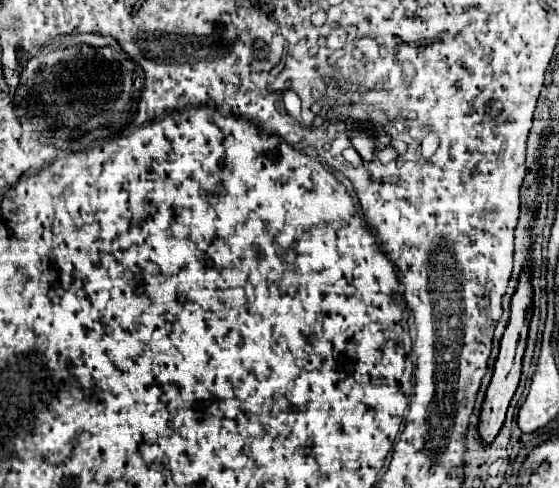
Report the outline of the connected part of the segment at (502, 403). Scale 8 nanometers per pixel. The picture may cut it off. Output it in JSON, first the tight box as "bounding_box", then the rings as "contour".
{"bounding_box":[478,269,532,445],"contour":[[[528,269],[520,275],[518,281],[518,289],[512,297],[512,315],[510,315],[510,323],[504,331],[502,343],[500,343],[500,355],[496,359],[496,367],[494,367],[494,377],[490,381],[490,387],[486,391],[486,399],[482,405],[482,413],[480,413],[480,423],[478,423],[478,433],[480,433],[480,441],[482,445],[490,445],[494,441],[494,437],[498,435],[498,431],[502,429],[504,417],[506,417],[506,409],[508,403],[518,387],[520,381],[520,369],[522,369],[522,355],[526,349],[526,335],[528,335],[528,323],[532,317],[532,289],[530,289],[530,273]]]}

